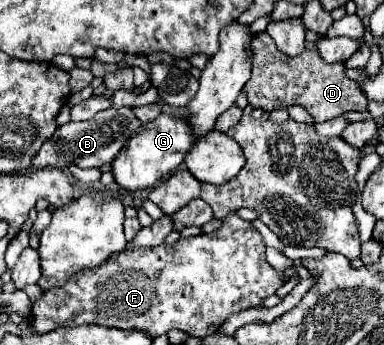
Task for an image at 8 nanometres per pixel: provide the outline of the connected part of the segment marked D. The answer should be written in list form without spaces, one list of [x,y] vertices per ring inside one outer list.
[[[259,32],[253,38],[253,74],[245,84],[245,94],[253,108],[271,112],[277,102],[285,106],[301,104],[313,116],[315,122],[327,122],[347,112],[367,110],[367,98],[361,92],[359,82],[349,80],[345,74],[345,62],[321,62],[317,50],[305,50],[301,56],[289,58],[281,54],[267,32]]]

